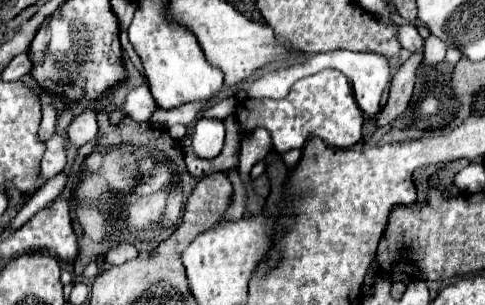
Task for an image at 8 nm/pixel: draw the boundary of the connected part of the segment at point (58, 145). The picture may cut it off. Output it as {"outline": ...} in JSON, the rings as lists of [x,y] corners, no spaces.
{"outline":[[[55,132],[47,140],[47,152],[41,162],[41,170],[43,170],[41,176],[45,176],[45,180],[55,176],[57,172],[61,172],[65,168],[65,162],[67,162],[67,140],[65,140],[65,136]]]}

